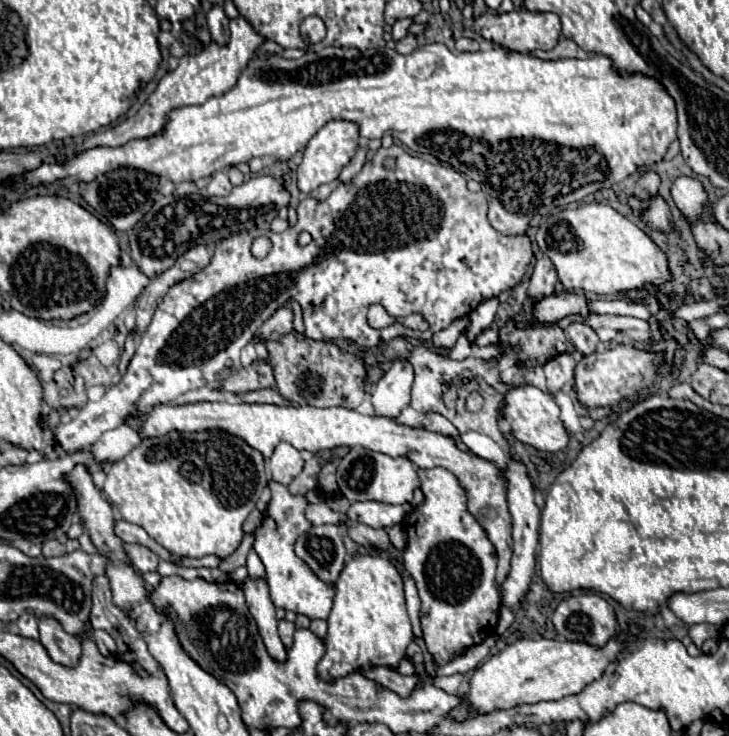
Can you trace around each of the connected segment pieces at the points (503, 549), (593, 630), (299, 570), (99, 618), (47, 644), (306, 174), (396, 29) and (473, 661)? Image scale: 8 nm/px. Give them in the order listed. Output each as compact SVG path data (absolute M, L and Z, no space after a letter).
M189 403L189 405L155 405L149 413L143 415L129 415L125 419L125 425L137 425L139 435L143 439L147 437L159 437L171 431L181 433L197 433L197 431L209 431L219 429L227 431L239 439L243 439L249 447L257 449L265 461L269 461L273 449L285 441L293 445L299 451L319 451L319 449L335 449L335 447L365 447L369 451L379 451L389 457L407 457L417 467L445 467L447 471L455 473L455 477L461 481L461 485L467 489L467 505L473 513L473 517L487 529L487 535L491 543L497 549L499 565L497 565L497 589L499 595L503 593L501 585L507 579L507 573L511 569L511 515L505 501L505 479L499 469L495 469L493 463L475 457L471 453L459 451L453 443L453 439L443 437L433 431L421 431L411 429L393 423L387 417L369 417L361 415L357 411L345 409L345 407L293 407L293 405L229 405L229 403Z
M573 593L565 597L553 613L553 625L561 637L571 639L571 641L587 641L595 647L603 647L617 633L615 611L597 593Z
M269 483L271 487L271 501L265 511L265 519L261 527L255 529L255 545L253 549L261 557L265 571L267 571L267 583L271 589L271 601L275 607L283 607L287 611L295 611L301 615L307 615L309 619L327 619L333 605L333 585L325 585L319 581L303 561L293 551L293 545L299 537L299 531L311 529L311 521L305 517L307 499L303 495L293 495L287 485Z
M95 575L93 577L93 593L91 593L91 599L93 599L93 607L91 607L91 625L93 629L103 629L107 631L115 643L117 643L117 657L125 663L131 663L135 667L141 667L145 669L147 673L157 673L161 671L161 665L151 657L151 653L147 651L147 641L143 637L143 633L137 629L137 623L135 619L123 609L123 607L117 607L111 599L111 585L109 585L109 577L107 575Z
M53 617L39 619L41 643L47 649L49 657L63 667L77 667L81 659L81 641L75 635L65 633L61 623Z
M335 119L329 121L327 125L323 125L313 139L309 141L305 155L303 155L303 163L297 167L297 185L303 193L311 193L315 191L319 185L323 183L331 183L337 179L337 175L341 173L341 169L351 161L351 157L355 155L357 147L359 147L359 125L353 121L345 121L345 119Z
M405 17L405 19L397 19L395 21L395 25L393 25L393 31L391 31L391 35L393 35L393 41L399 41L399 39L403 39L405 35L407 35L407 27L413 23L413 19L411 17Z
M489 637L483 643L467 649L467 653L463 653L463 657L449 661L447 665L439 667L435 677L447 677L447 675L453 675L453 673L467 673L467 671L475 669L491 653L491 649L495 647L495 641L497 641L497 637Z

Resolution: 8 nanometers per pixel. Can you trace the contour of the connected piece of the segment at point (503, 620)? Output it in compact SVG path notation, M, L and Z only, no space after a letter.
M503 607L501 613L499 613L499 625L497 625L497 635L503 635L511 623L515 621L515 611L511 607Z

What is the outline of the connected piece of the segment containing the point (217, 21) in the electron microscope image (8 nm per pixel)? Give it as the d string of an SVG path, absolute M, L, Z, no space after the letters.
M213 5L211 11L207 13L207 25L211 31L211 37L219 43L227 43L229 37L229 19L223 13L223 9L219 5Z

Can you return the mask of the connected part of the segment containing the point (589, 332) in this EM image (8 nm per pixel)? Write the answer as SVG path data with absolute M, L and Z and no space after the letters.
M573 323L573 325L569 325L569 327L567 327L567 337L569 337L569 341L575 345L575 351L577 351L579 355L583 355L583 357L591 355L591 353L597 349L597 343L599 343L597 333L595 333L591 327L583 325L583 323Z

